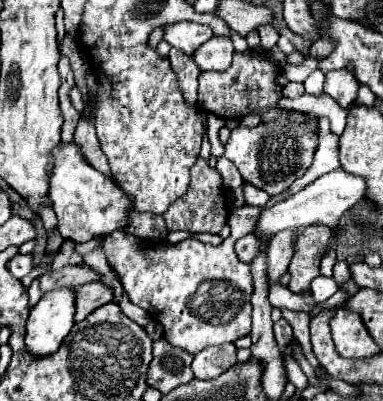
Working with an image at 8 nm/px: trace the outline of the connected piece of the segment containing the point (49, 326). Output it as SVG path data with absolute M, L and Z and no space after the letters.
M57 289L41 297L27 319L25 349L33 357L49 357L73 327L75 293L73 289Z

